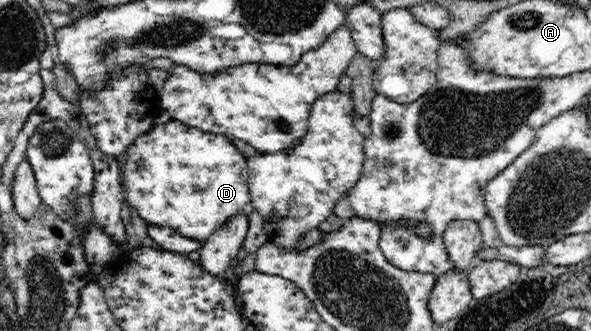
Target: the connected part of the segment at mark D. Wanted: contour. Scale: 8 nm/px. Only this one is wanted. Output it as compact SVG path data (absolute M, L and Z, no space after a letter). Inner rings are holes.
M169 119L136 138L128 147L129 159L122 168L126 187L124 198L134 207L146 224L170 228L179 235L194 241L210 238L232 215L251 208L249 193L249 168L247 158L242 156L233 141L220 134L207 134L185 123Z

